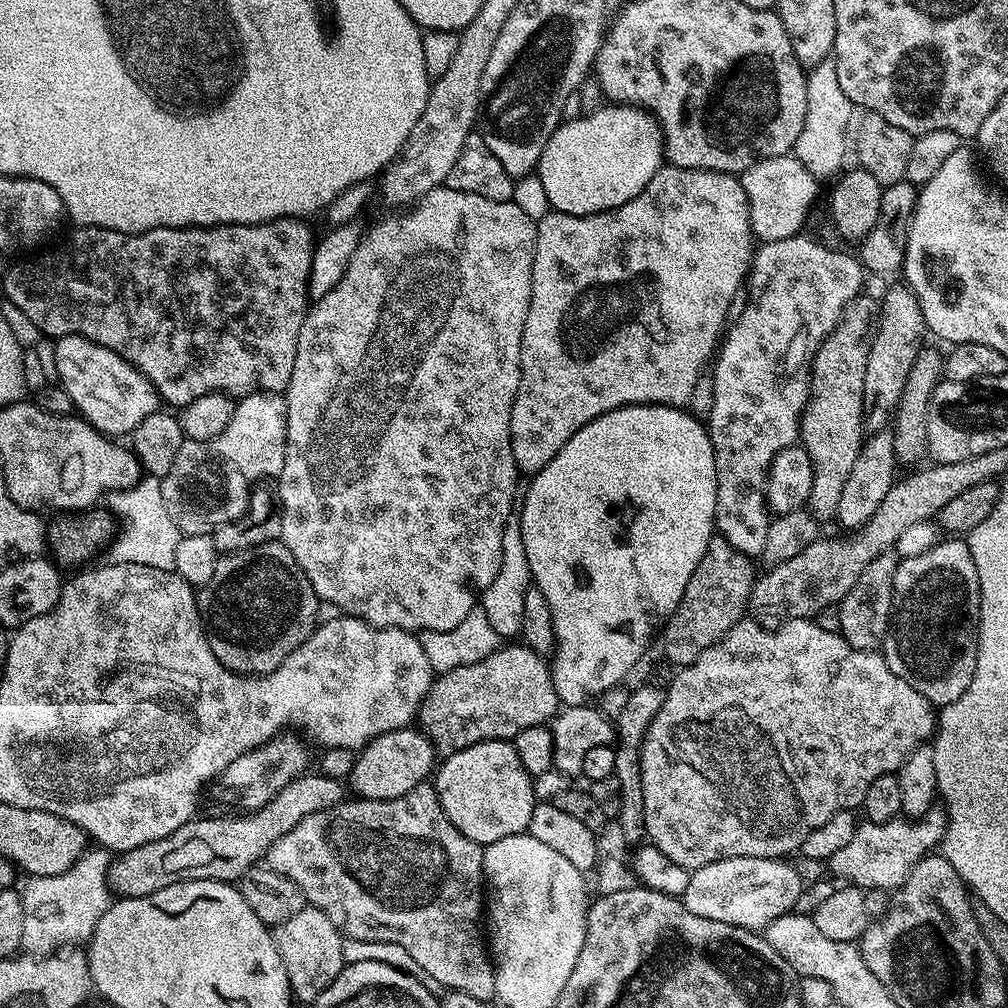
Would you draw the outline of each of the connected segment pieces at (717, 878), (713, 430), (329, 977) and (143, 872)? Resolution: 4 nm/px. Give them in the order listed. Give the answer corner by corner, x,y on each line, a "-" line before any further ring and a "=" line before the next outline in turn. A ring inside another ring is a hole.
726,858
715,860
706,866
695,869
686,882
686,890
682,903
690,914
698,914
698,918
714,918
714,922
726,922
730,926
747,928
749,930
764,930
774,918
789,915
798,902
798,894
806,886
805,881
800,881
800,872
794,865
788,864
785,859
767,860
766,858
=
807,234
782,238
778,242
763,242
755,249
752,266
746,277
748,302
735,313
734,319
719,345
718,355
715,357
714,367
711,369
714,378
714,410
710,410
710,414
706,417
708,437
714,446
714,466
716,467
716,532
723,540
730,542
730,546
734,546
734,550
738,550
750,558
760,558
764,555
766,530
770,519
768,500
764,497
764,486
768,483
768,469
772,467
772,459
779,452
799,441
800,418
804,414
804,408
808,405
809,396
812,395
812,359
816,357
820,343
836,329
836,324
844,315
845,306
855,296
861,295
863,288
860,287
863,286
864,279
866,279
864,265
853,253
851,256
848,252
835,252
834,249
827,248
826,245
819,244
816,240
811,240
=
305,906
298,910
298,914
286,918
286,922
275,925
274,935
286,966
286,978
292,987
293,997
299,1003
301,1000
304,1006
311,1006
344,968
345,937
340,935
334,922
330,922
322,910
311,906
=
305,774
290,782
282,790
278,790
278,794
274,794
274,798
266,802
266,806
240,814
244,816
212,816
209,820
193,818
190,822
178,826
178,830
174,830
174,834
166,838
158,838
154,842
146,842
146,846
138,846
129,852
119,853
108,866
108,887
117,897
123,898
154,894
166,886
187,880
239,881
241,876
245,876
249,870
257,867
267,857
270,846
274,846
274,842
278,842
282,834
294,830
294,826
298,826
302,818
341,803
346,796
344,788
345,785
334,778

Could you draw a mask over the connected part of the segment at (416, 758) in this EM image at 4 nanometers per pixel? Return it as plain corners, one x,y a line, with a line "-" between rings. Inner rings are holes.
412,726
399,728
374,738
367,746
356,752
350,788
352,784
353,790
356,791
353,793
366,800
402,798
402,794
410,794
414,786
425,783
433,775
437,760
436,747
423,731
-
432,763
434,763
433,768

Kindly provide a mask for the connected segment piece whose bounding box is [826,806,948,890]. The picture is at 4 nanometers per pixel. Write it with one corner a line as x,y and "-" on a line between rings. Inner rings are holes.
940,806
932,807
919,818
897,818
881,824
857,823
854,838
826,861
826,868
833,872
833,877
841,876
844,879
841,881
857,888
895,890
904,883
917,862
943,841
947,825
948,814

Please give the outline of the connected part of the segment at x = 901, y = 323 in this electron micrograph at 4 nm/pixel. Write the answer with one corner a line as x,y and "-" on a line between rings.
897,282
880,300
880,321
870,346
870,358
866,358
866,386
864,387
864,431
871,434
882,432
889,427
910,366
918,358
920,349
925,343
926,329
918,298
903,283

